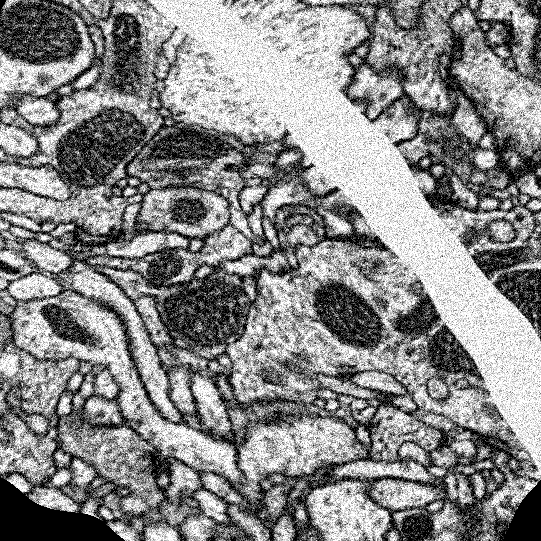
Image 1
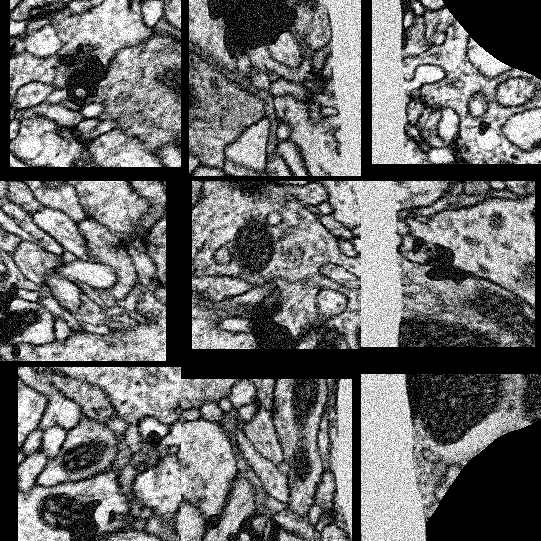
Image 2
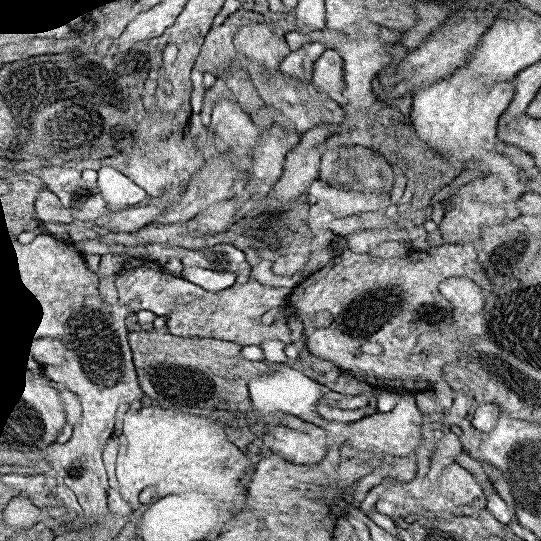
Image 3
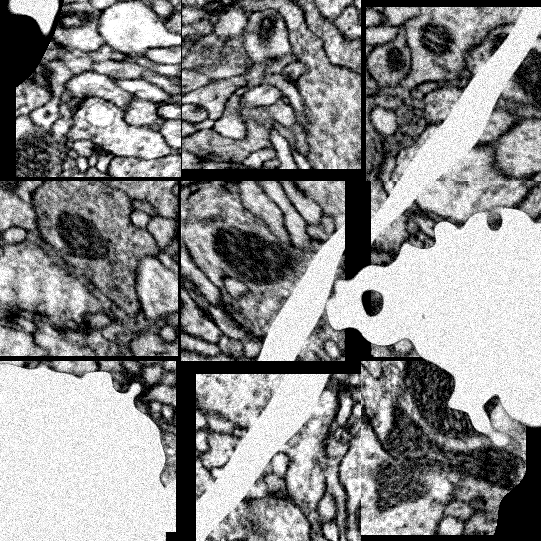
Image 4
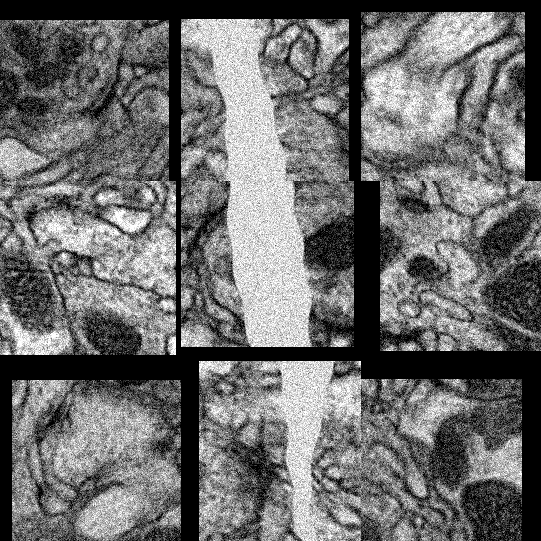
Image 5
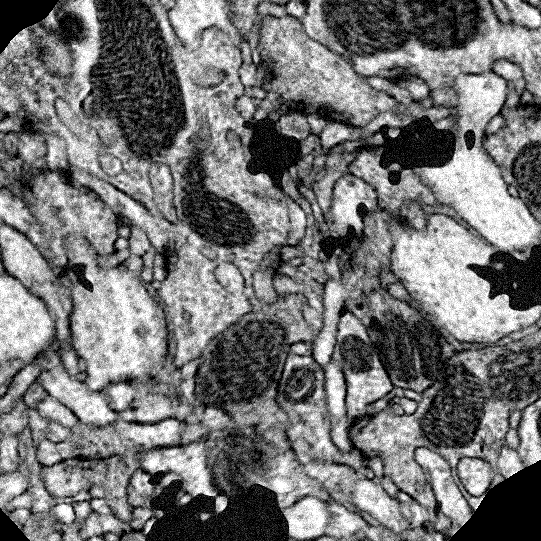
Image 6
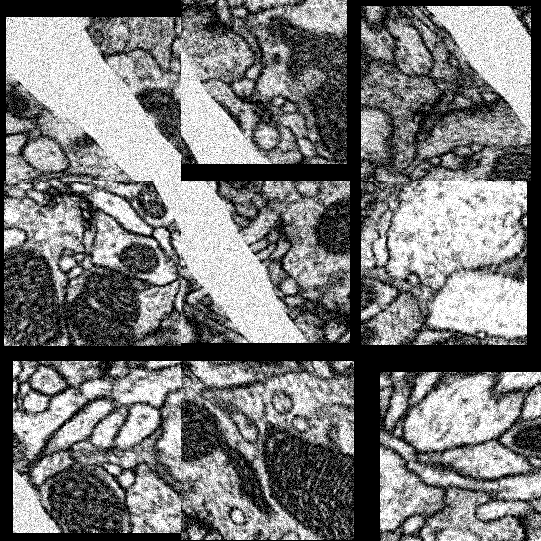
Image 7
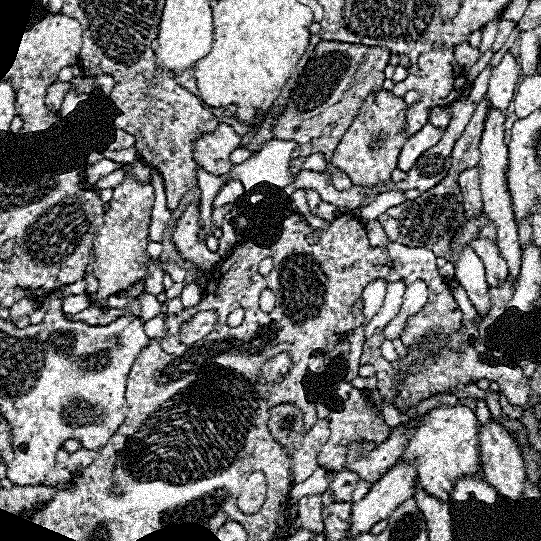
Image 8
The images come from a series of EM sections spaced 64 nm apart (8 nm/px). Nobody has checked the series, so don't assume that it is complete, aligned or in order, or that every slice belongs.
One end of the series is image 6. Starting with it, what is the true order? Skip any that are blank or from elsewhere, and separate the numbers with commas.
6, 7, 1, 8, 3, 5, 4, 2

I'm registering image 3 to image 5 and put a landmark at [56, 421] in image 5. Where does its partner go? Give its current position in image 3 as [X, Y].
[113, 436]

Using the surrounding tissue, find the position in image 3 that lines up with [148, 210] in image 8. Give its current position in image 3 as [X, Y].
[395, 480]

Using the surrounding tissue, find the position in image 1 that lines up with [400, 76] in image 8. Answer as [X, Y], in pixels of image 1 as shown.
[132, 192]

